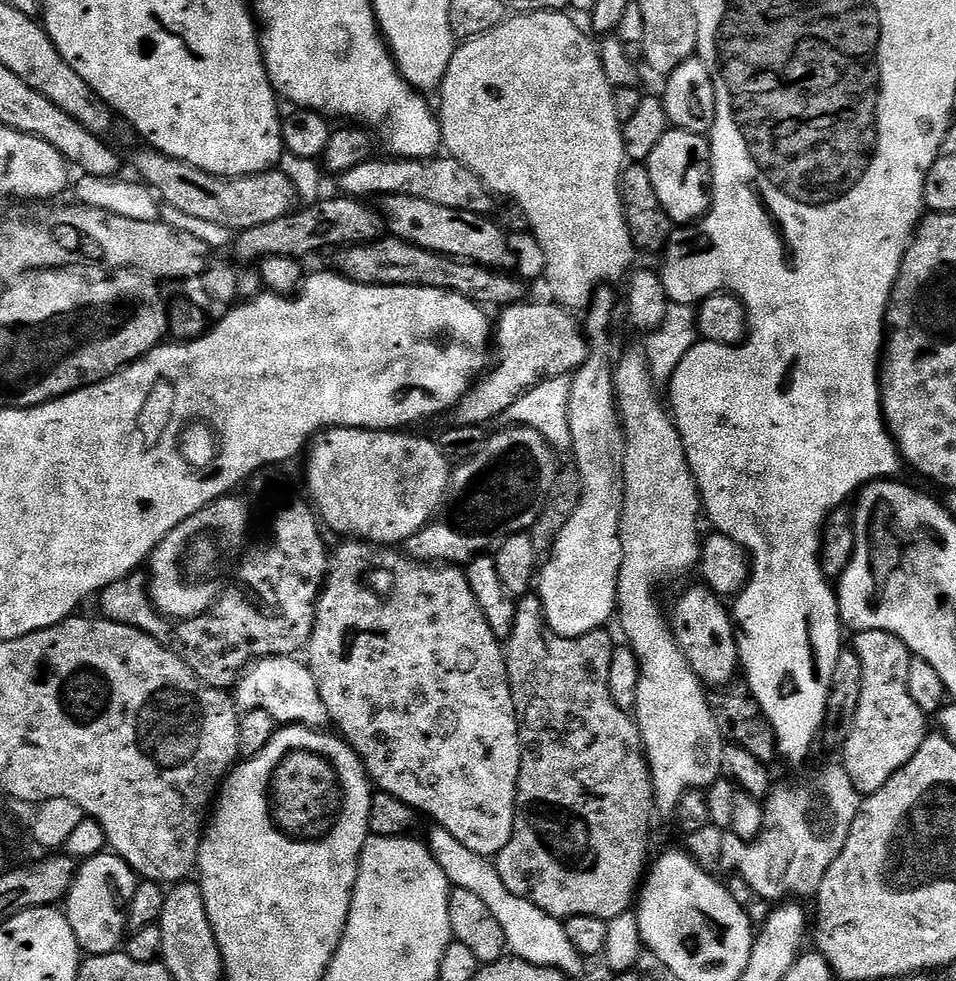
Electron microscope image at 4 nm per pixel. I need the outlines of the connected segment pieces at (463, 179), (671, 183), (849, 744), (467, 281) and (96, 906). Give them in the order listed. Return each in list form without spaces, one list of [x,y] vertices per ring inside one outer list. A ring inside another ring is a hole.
[[[373,158],[346,170],[338,177],[339,191],[345,196],[367,201],[368,196],[413,196],[422,202],[434,202],[434,206],[450,206],[450,210],[466,210],[470,214],[488,216],[493,211],[493,193],[462,162],[451,158],[429,158],[427,160],[402,160]]]
[[[672,128],[662,134],[662,142],[654,146],[646,167],[650,182],[654,182],[654,194],[658,194],[658,202],[673,225],[691,225],[708,213],[712,206],[712,145],[701,133]]]
[[[882,630],[855,633],[854,651],[862,662],[862,686],[856,715],[842,741],[842,763],[850,782],[862,794],[877,792],[918,754],[918,746],[930,735],[929,717],[918,710],[910,698],[910,662],[914,659],[908,647],[894,634]]]
[[[391,234],[385,235],[379,240],[371,240],[369,244],[349,244],[337,251],[335,271],[356,284],[393,284],[394,286],[418,286],[419,288],[441,288],[454,294],[462,294],[462,298],[473,300],[475,304],[485,309],[503,310],[512,304],[519,304],[525,299],[525,281],[509,274],[504,270],[487,268],[481,264],[471,264],[469,260],[455,260],[453,256],[443,256],[430,250],[422,250],[410,242],[399,239]]]
[[[108,850],[83,861],[77,867],[76,877],[72,879],[66,897],[66,915],[70,930],[74,930],[74,938],[80,944],[81,953],[101,956],[115,952],[123,945],[129,931],[130,898],[134,898],[137,883],[138,877],[131,866],[121,856]]]

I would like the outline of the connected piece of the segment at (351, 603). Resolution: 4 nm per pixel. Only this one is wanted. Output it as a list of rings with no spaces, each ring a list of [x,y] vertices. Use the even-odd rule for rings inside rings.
[[[355,538],[341,544],[344,545],[337,552],[335,549],[331,553],[328,575],[324,578],[320,598],[316,602],[312,637],[306,645],[306,663],[318,686],[318,694],[322,694],[322,702],[326,702],[328,719],[340,727],[339,735],[355,750],[364,763],[371,783],[379,791],[394,794],[394,798],[406,802],[415,812],[427,819],[429,816],[435,827],[454,834],[454,838],[458,838],[466,850],[495,858],[508,845],[514,830],[521,750],[520,721],[508,681],[508,664],[504,661],[502,641],[494,634],[494,630],[490,630],[490,622],[486,622],[486,614],[482,614],[482,606],[478,606],[478,598],[474,598],[474,590],[470,590],[468,574],[463,567],[413,560],[395,547],[370,544]]]

